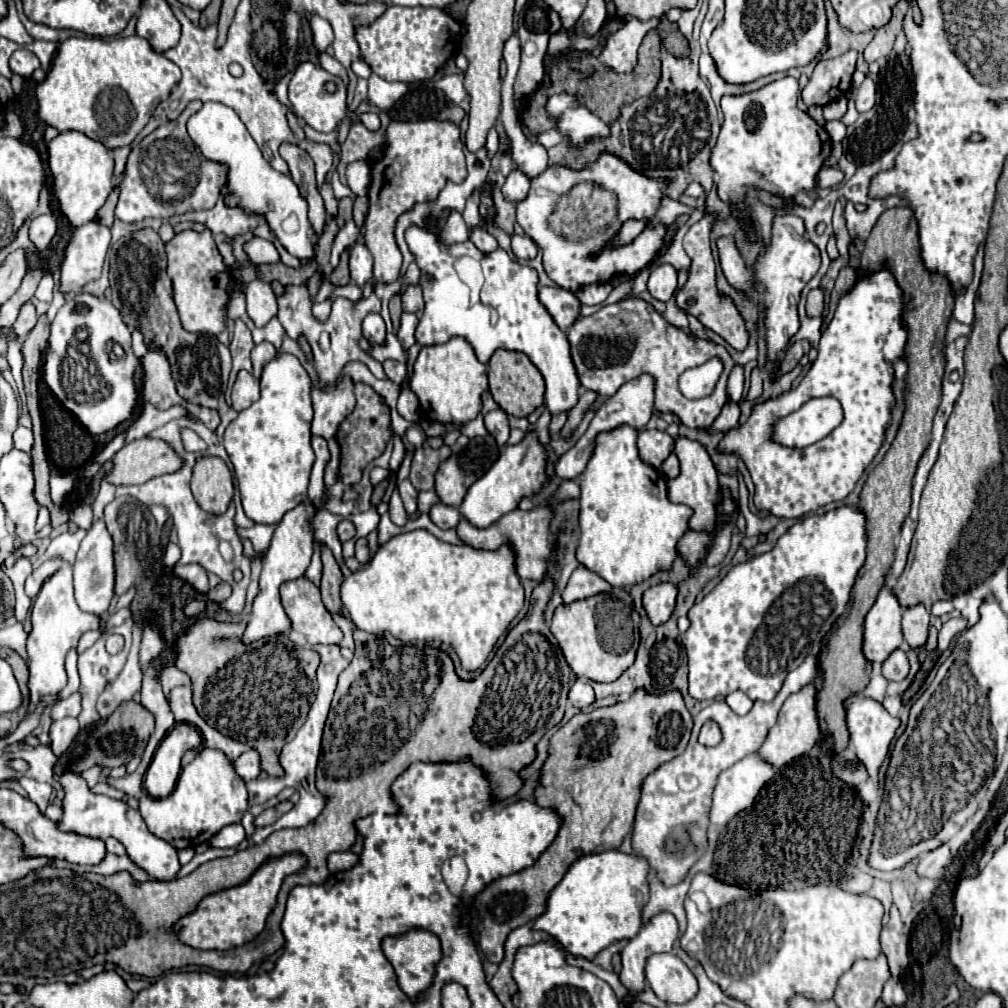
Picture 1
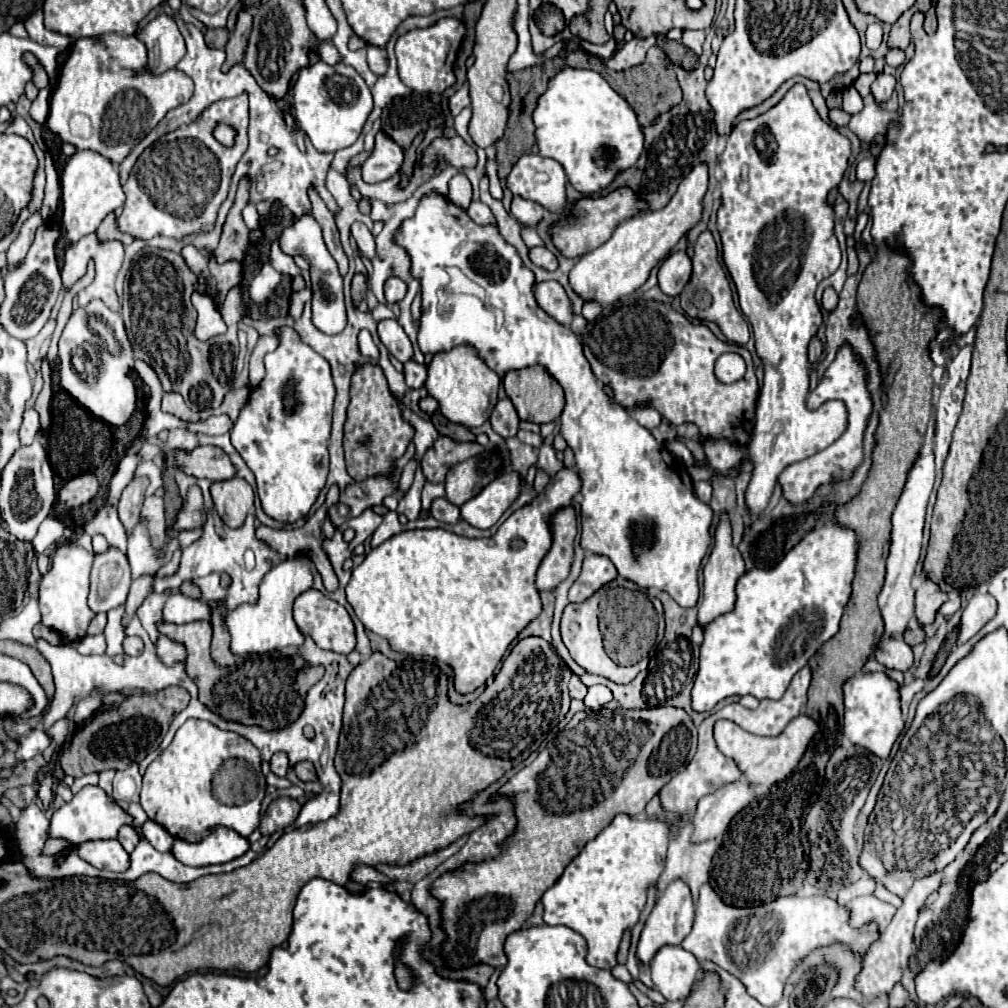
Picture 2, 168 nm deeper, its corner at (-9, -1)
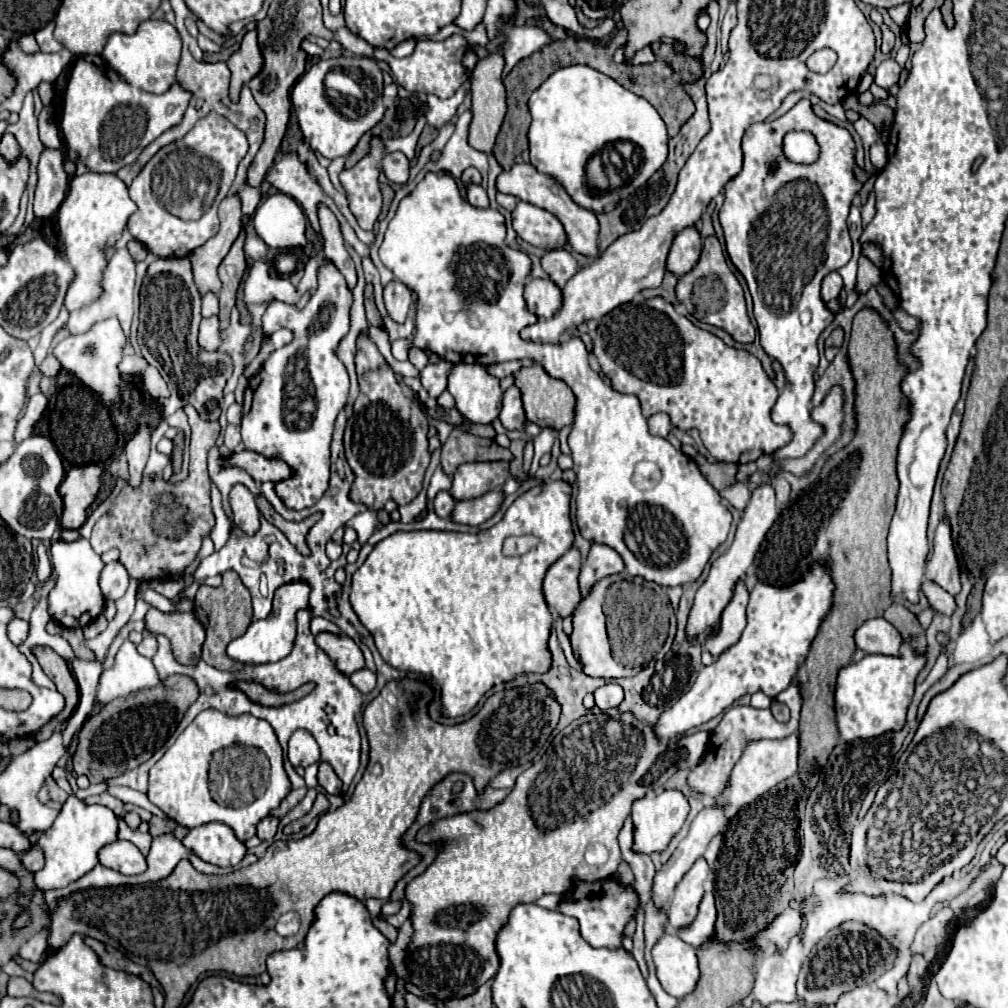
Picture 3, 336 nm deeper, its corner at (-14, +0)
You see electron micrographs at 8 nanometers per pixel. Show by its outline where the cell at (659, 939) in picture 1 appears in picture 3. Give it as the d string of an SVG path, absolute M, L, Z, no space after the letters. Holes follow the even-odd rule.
M698 858L694 866L678 882L668 910L668 922L672 928L684 928L696 918L698 904L704 896L706 876L708 876L708 864L704 858Z

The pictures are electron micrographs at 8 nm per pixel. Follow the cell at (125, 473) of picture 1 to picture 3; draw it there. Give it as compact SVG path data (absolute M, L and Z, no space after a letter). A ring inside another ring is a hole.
M252 450L238 452L228 462L246 470L254 478L254 482L258 482L258 484L282 482L282 480L288 480L294 476L294 470L284 460L268 458L268 456L262 456L258 452L252 452Z

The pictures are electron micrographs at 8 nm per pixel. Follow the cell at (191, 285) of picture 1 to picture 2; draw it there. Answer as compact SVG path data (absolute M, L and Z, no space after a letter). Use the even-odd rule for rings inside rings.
M193 293L191 297L193 307L197 309L197 327L195 327L195 337L201 341L207 341L219 333L227 331L225 321L221 319L221 313L217 309L217 303L211 295L205 293Z

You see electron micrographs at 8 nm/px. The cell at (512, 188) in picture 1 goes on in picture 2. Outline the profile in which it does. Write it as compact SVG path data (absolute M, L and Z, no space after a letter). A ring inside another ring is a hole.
M515 195L513 201L511 201L511 215L527 227L537 225L543 219L543 213L545 213L545 209L535 201L527 201L519 195Z

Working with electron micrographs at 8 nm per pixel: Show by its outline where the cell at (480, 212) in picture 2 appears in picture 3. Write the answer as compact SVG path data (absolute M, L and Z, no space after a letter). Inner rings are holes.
M466 184L466 198L476 208L488 208L486 190L480 184Z

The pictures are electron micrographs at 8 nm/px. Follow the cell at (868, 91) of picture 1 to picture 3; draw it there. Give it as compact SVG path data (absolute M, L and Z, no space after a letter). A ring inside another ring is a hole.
M886 58L878 68L876 68L876 74L874 74L874 80L876 80L876 84L878 86L882 86L882 88L890 88L890 86L894 86L896 82L898 82L898 78L900 78L900 66L898 66L898 62L894 60L894 58Z

